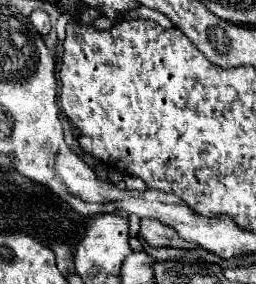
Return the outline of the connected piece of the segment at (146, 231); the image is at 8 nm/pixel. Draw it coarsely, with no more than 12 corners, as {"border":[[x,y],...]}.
{"border":[[141,219],[141,237],[151,247],[189,249],[175,229]]}

